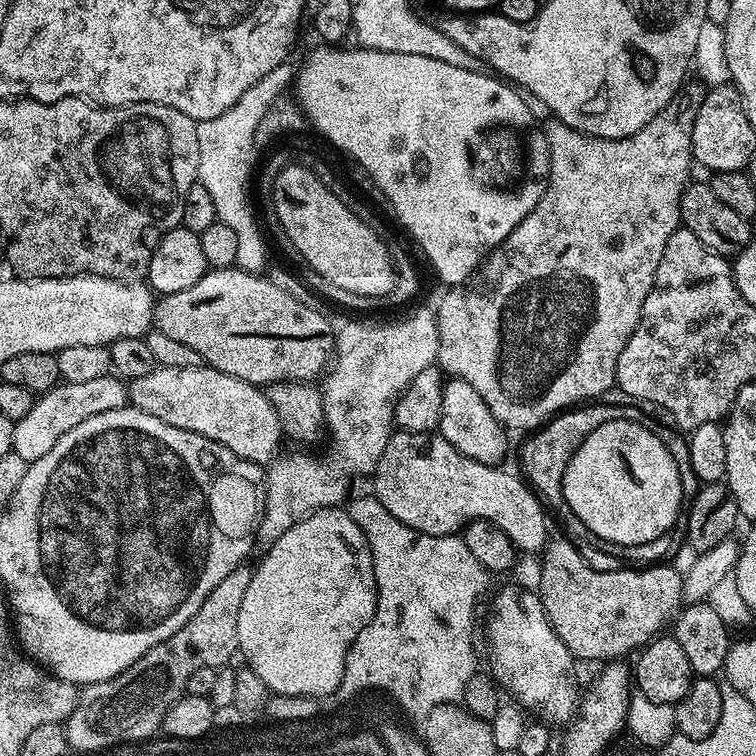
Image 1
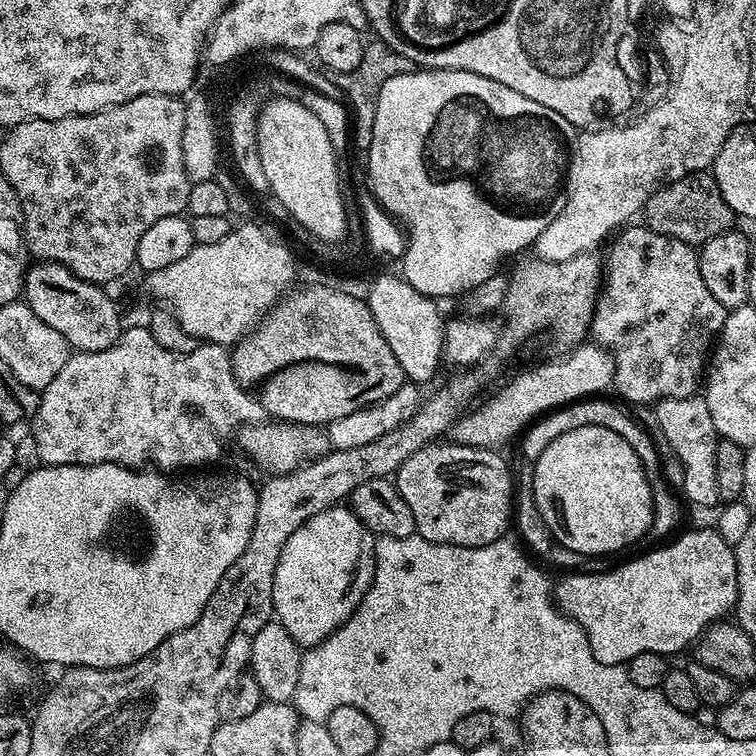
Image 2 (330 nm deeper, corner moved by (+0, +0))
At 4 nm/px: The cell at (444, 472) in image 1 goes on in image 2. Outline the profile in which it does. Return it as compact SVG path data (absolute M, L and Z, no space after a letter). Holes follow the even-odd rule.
M693 527L687 531L681 531L671 542L653 547L648 550L652 552L637 560L628 560L625 564L618 565L613 572L605 570L568 574L565 575L568 576L565 580L555 581L556 607L588 635L590 650L598 662L624 666L630 658L634 658L634 654L647 652L672 658L675 652L680 652L683 648L692 648L712 624L723 621L735 609L738 578L733 545L726 543L715 527Z

